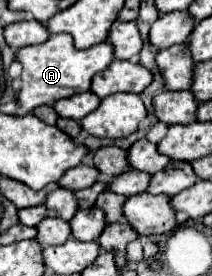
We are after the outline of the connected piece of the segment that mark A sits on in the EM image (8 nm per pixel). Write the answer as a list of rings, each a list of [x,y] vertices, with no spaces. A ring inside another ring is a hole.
[[[52,34],[48,42],[38,46],[26,46],[20,48],[16,54],[16,60],[22,62],[22,88],[18,94],[18,114],[28,114],[36,106],[42,104],[54,104],[56,100],[68,98],[78,92],[88,92],[92,86],[92,78],[106,70],[114,62],[114,50],[108,46],[108,42],[90,46],[88,50],[78,50],[74,46],[74,40],[70,34]]]

